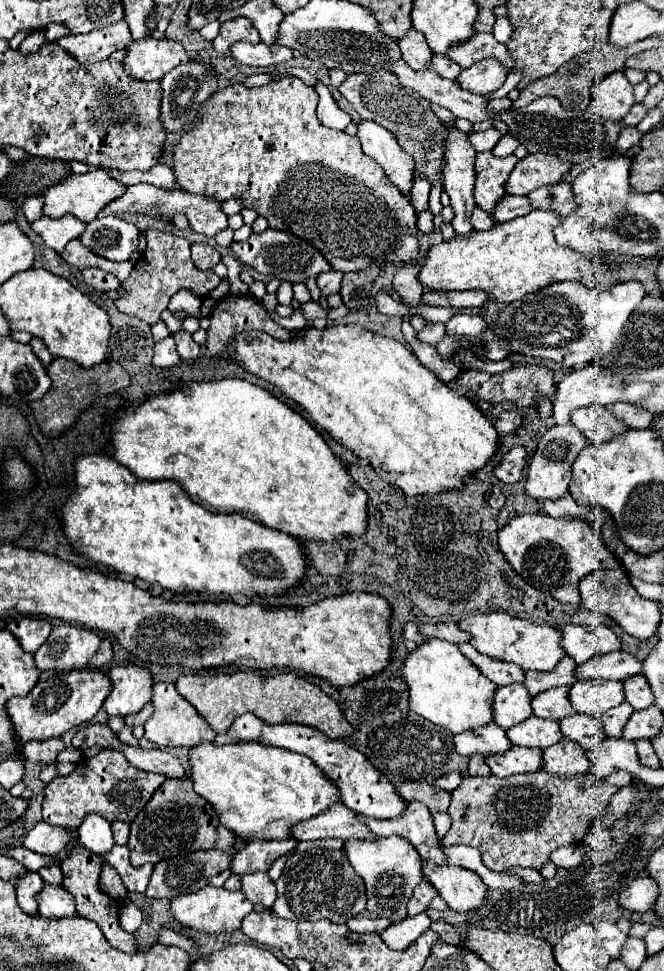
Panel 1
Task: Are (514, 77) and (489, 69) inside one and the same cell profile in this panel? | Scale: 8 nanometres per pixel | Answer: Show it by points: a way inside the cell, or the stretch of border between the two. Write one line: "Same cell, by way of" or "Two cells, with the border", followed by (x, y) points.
Two cells, with the border (486, 97), (488, 94), (491, 94), (494, 90), (500, 89), (500, 86), (504, 84), (506, 78), (508, 77), (508, 74), (512, 70)

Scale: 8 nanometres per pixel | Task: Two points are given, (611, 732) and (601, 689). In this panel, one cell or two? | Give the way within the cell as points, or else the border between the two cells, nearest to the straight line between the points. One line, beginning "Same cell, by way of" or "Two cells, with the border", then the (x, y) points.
Two cells, with the border (601, 717), (604, 712), (619, 706), (625, 701)

